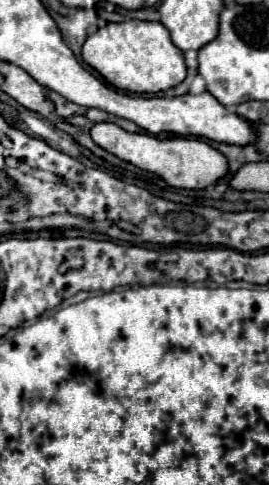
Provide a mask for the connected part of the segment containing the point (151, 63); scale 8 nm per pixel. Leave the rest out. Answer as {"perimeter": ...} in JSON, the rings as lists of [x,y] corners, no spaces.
{"perimeter":[[[131,19],[123,23],[107,23],[87,37],[81,57],[101,73],[107,83],[131,93],[161,93],[179,85],[187,75],[183,51],[171,43],[169,31],[161,23],[151,21]]]}

